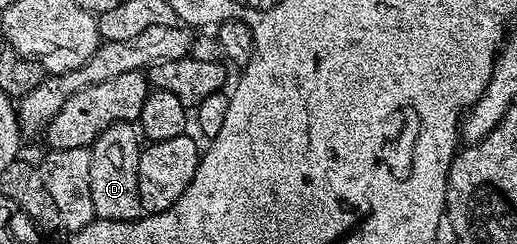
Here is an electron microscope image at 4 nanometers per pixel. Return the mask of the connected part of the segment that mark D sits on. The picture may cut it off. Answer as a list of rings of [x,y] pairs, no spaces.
[[[112,123],[99,133],[91,148],[91,205],[95,205],[96,218],[107,221],[141,218],[139,157],[142,150],[143,139],[133,123]]]

